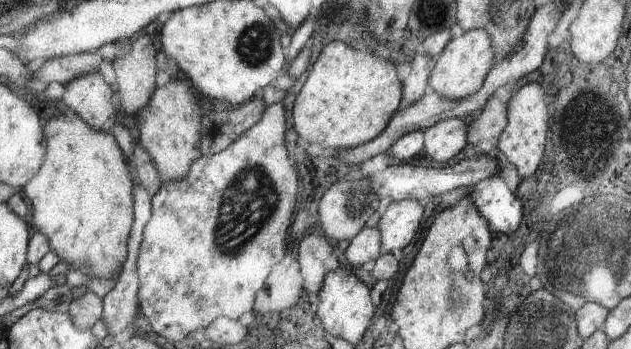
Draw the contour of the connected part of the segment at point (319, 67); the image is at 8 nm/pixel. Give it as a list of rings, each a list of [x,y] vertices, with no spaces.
[[[332,41],[324,47],[318,61],[314,63],[300,95],[294,103],[294,129],[300,139],[308,141],[310,145],[316,143],[320,147],[328,149],[342,149],[350,151],[356,147],[362,147],[376,137],[380,137],[392,123],[392,119],[398,115],[404,99],[404,81],[400,81],[396,73],[396,63],[386,61],[378,55],[374,55],[370,49],[358,51],[342,41]]]

